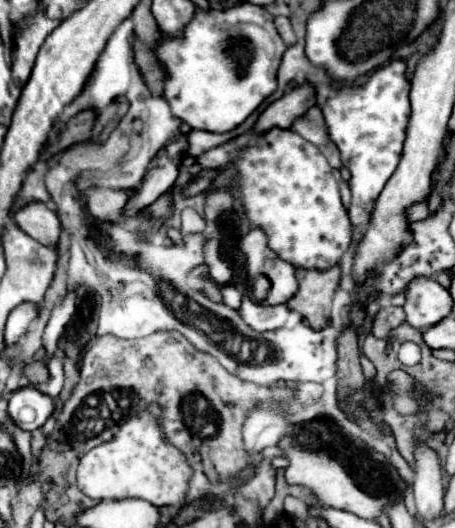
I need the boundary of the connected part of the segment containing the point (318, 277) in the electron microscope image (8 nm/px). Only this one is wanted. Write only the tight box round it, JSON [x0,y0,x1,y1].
[286,266,340,330]

